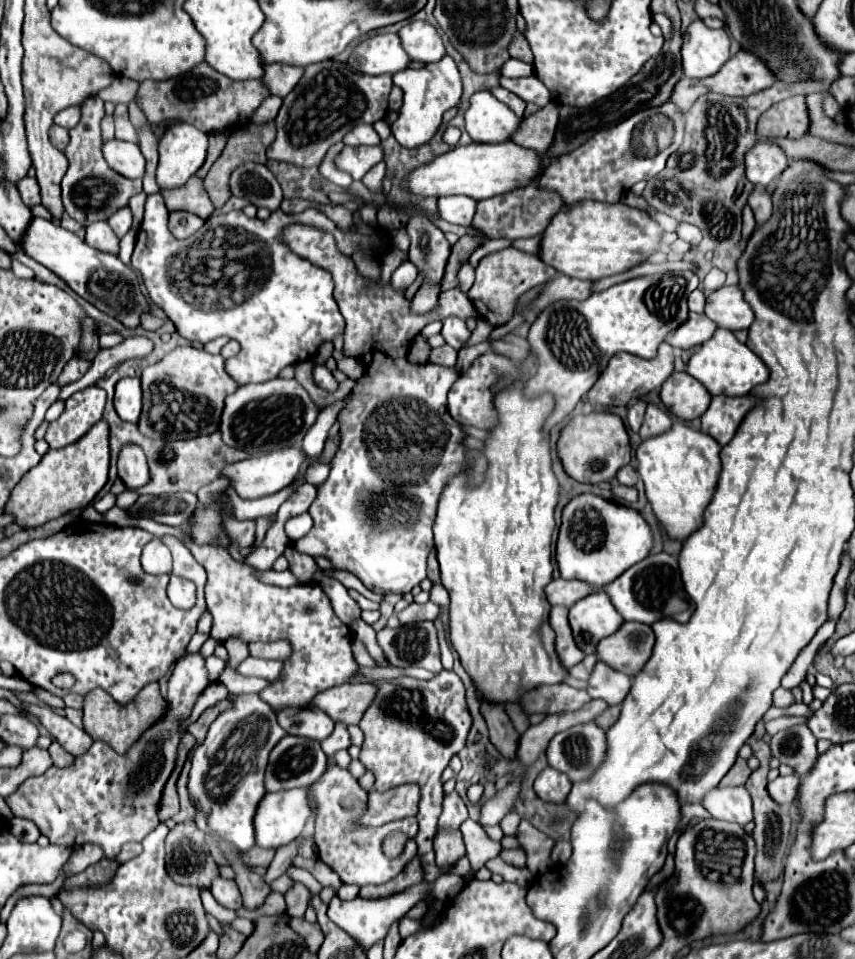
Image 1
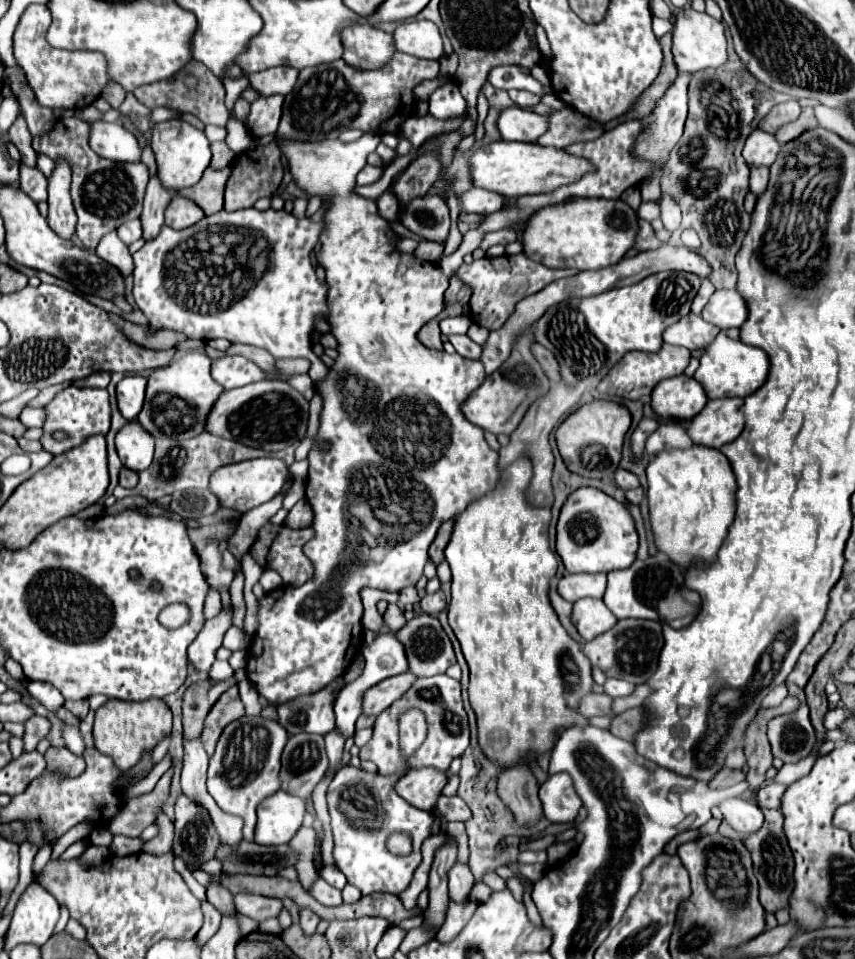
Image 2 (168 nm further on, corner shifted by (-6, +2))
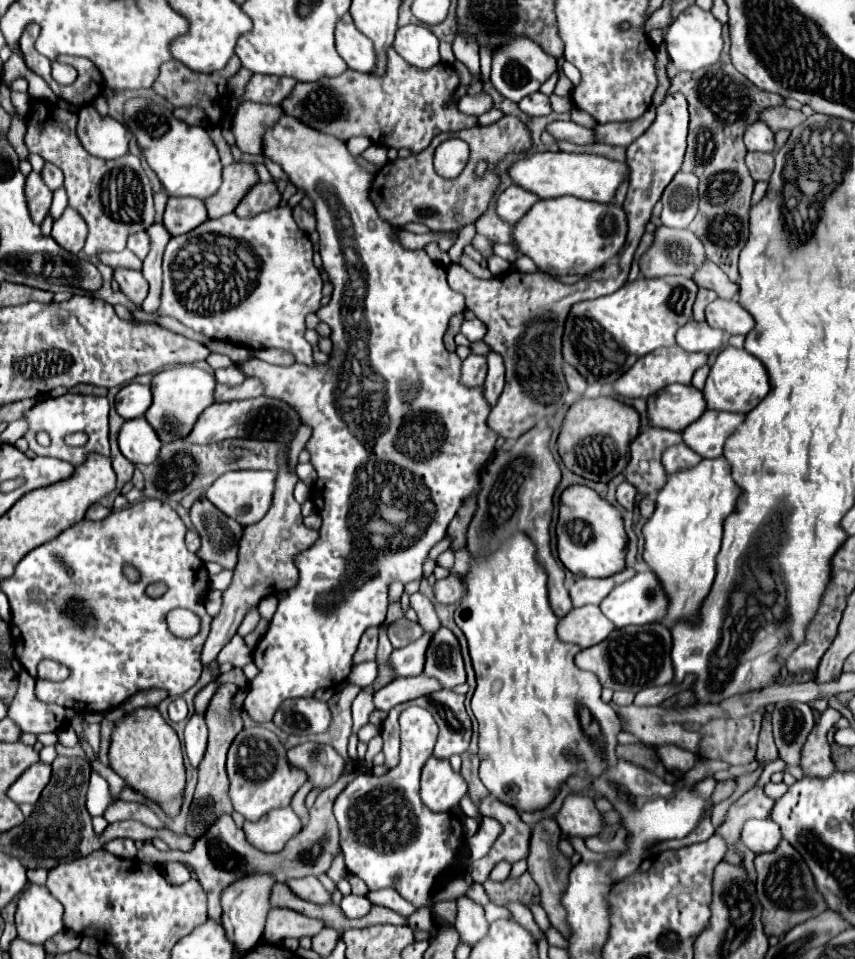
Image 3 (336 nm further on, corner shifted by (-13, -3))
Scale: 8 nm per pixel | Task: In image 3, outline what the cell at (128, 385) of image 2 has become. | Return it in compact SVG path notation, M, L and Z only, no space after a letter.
M130 382L116 394L116 412L124 420L134 420L134 418L144 416L150 402L152 402L150 386Z

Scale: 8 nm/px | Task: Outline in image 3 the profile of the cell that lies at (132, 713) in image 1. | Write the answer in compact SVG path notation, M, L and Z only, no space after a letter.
M138 708L130 712L124 720L116 722L108 756L110 756L110 768L132 790L156 802L166 816L174 818L180 814L186 788L186 770L182 762L180 740L172 730L172 726L160 716L156 708Z

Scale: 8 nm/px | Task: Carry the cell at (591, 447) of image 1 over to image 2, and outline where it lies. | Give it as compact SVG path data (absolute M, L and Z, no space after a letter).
M591 401L573 411L557 429L557 447L571 473L591 479L605 479L615 473L621 461L625 433L629 431L631 415L627 407L613 401Z

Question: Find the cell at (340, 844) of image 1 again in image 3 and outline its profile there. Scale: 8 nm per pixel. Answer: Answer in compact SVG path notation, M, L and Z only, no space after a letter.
M408 706L400 714L402 728L402 752L400 764L388 770L384 776L362 774L344 788L344 792L336 800L334 816L340 824L340 846L344 852L344 862L350 874L364 880L368 890L380 890L392 886L402 898L406 898L416 908L428 906L432 910L432 892L438 876L448 870L450 878L462 874L462 870L450 870L458 862L458 854L464 848L464 830L458 816L452 812L432 812L420 800L420 770L426 760L432 756L432 748L438 736L438 724L430 716L428 710L418 706Z

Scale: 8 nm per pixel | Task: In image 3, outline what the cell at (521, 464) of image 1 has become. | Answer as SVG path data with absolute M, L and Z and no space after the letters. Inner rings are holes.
M520 532L516 536L512 536L512 540L508 540L508 544L504 544L504 548L500 548L500 552L494 552L492 558L488 560L476 560L472 564L472 568L468 570L466 574L466 596L464 600L460 602L460 606L456 608L454 612L454 620L458 624L458 628L464 632L466 640L468 640L468 646L470 646L470 658L472 658L472 664L474 664L474 670L476 670L476 692L472 696L472 712L478 720L478 732L480 732L480 738L478 738L478 758L480 758L480 780L482 784L488 788L488 792L498 798L500 802L504 804L510 804L512 808L516 810L524 810L524 812L536 812L536 810L544 810L546 806L552 804L554 800L554 794L556 790L562 788L562 784L566 784L566 780L570 776L582 776L582 778L598 778L600 772L604 772L608 766L614 766L616 764L616 736L620 734L620 720L614 712L612 706L606 706L602 700L600 700L600 692L602 692L602 686L600 682L596 682L596 676L592 676L592 672L584 672L580 668L576 668L574 664L574 656L580 652L580 648L574 644L566 644L566 642L560 642L558 636L556 636L556 624L558 624L558 618L554 616L554 612L550 610L550 604L548 604L548 590L546 590L546 572L544 568L540 568L540 564L536 564L534 560L534 554L536 554L536 548L534 544ZM580 708L588 708L592 718L600 724L600 732L604 736L604 750L598 750L590 744L590 740L586 738L582 726L580 726L580 716L578 716L578 710ZM568 754L576 754L576 758L580 758L578 762L572 762L568 760Z

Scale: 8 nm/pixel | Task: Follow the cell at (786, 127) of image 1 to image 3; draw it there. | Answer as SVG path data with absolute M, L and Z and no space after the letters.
M770 106L760 112L760 120L764 120L768 128L772 128L772 132L778 132L782 128L792 130L798 124L802 124L804 118L806 116L800 110L790 110L786 106Z

